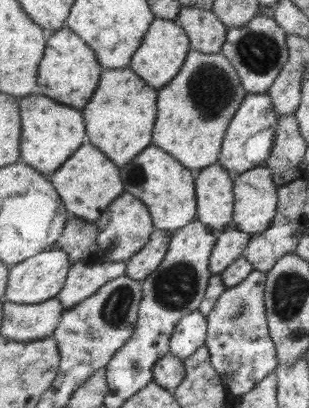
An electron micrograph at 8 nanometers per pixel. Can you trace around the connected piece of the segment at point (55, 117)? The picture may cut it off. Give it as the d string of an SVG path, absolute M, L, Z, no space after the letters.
M38 92L28 97L21 97L19 105L23 129L20 160L41 171L45 176L56 173L88 141L85 116L82 111L56 102L53 98Z

